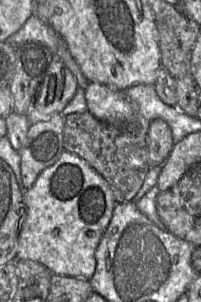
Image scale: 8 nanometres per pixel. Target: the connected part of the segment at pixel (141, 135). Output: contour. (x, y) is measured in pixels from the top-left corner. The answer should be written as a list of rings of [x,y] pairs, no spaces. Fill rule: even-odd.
[[[88,111],[72,113],[64,118],[63,148],[85,160],[107,181],[116,203],[130,202],[150,169],[147,148],[149,124],[139,116],[138,127],[116,127],[96,119]]]

